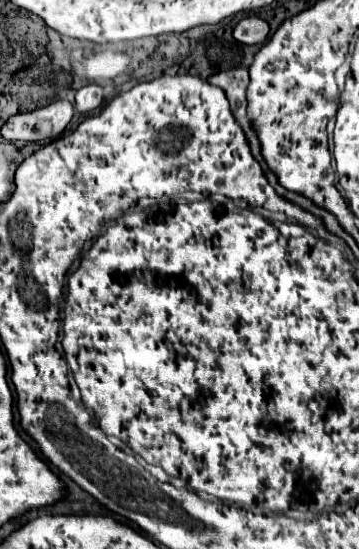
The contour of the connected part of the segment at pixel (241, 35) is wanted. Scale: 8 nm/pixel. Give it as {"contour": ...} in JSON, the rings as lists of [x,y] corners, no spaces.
{"contour":[[[245,17],[233,29],[233,37],[245,45],[263,43],[267,39],[267,33],[269,33],[269,25],[259,17]]]}

